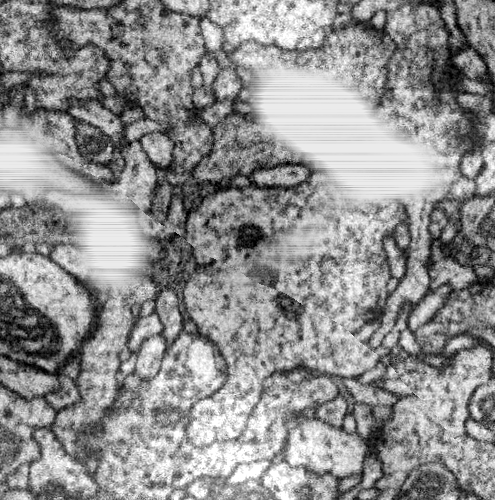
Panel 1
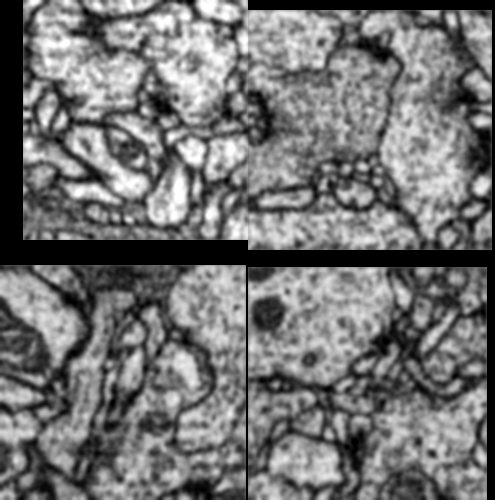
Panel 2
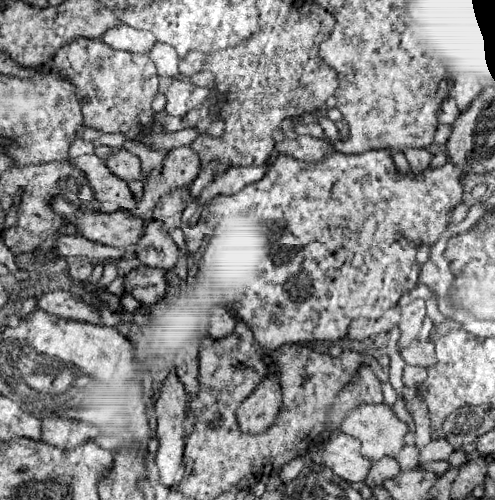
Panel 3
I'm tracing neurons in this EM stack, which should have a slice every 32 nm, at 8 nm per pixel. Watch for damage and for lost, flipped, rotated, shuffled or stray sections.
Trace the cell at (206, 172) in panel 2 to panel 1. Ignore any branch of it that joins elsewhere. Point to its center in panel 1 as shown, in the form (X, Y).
(152, 51)

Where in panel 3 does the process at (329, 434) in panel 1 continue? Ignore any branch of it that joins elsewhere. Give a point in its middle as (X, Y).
(380, 432)

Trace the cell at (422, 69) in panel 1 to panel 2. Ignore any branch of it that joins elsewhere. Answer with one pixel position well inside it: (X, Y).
(429, 149)

